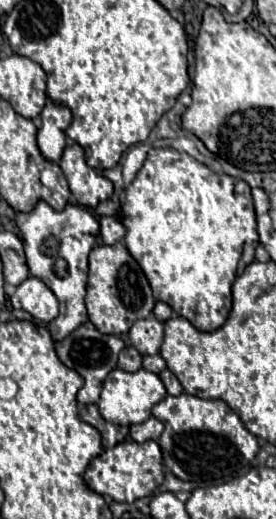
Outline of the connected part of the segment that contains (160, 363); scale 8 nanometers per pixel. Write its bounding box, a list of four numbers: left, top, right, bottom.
[143,355,165,373]

